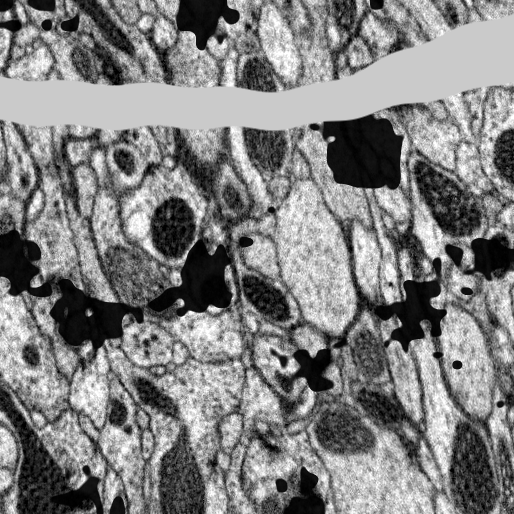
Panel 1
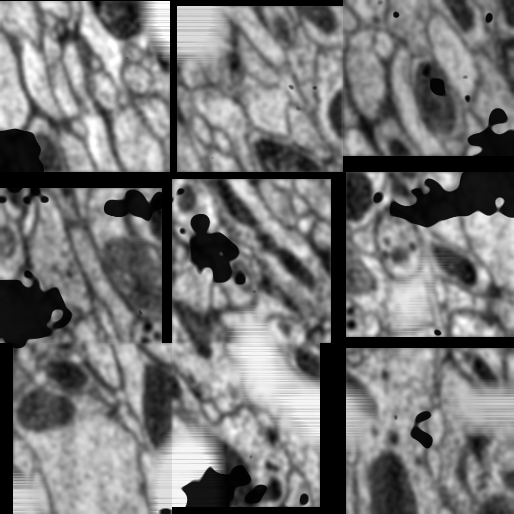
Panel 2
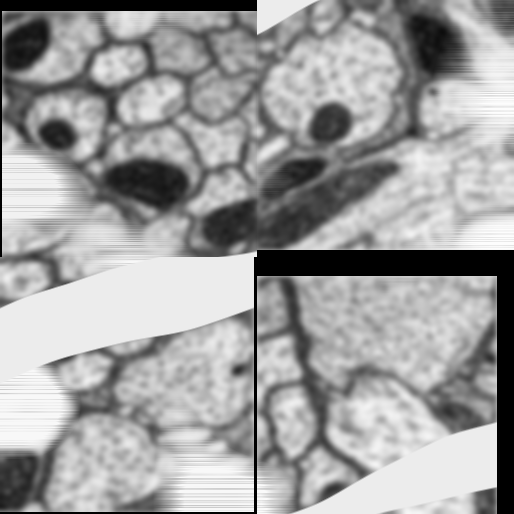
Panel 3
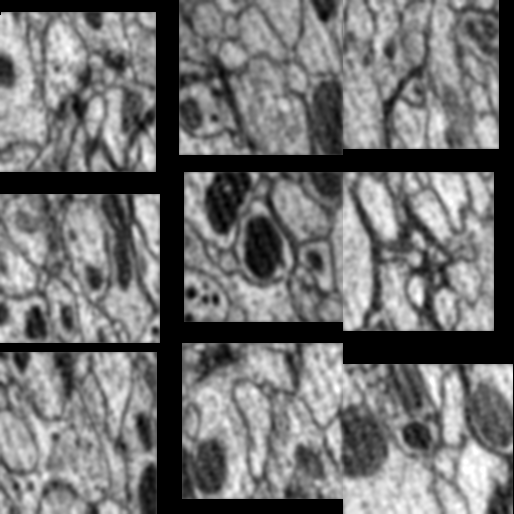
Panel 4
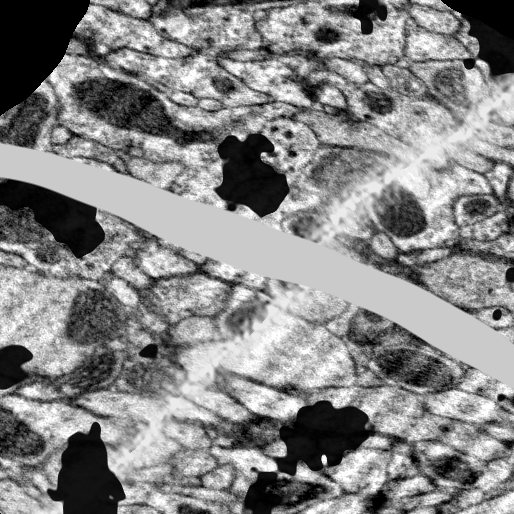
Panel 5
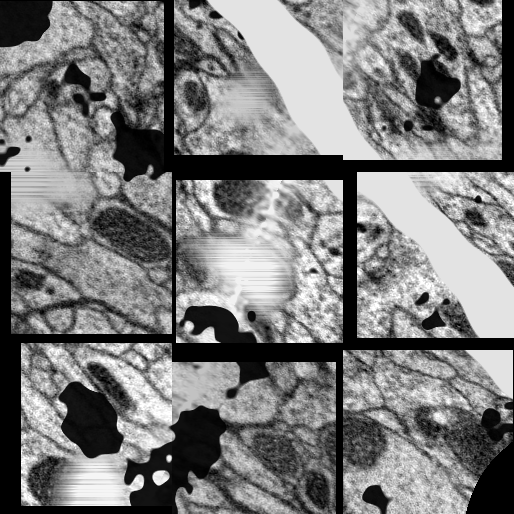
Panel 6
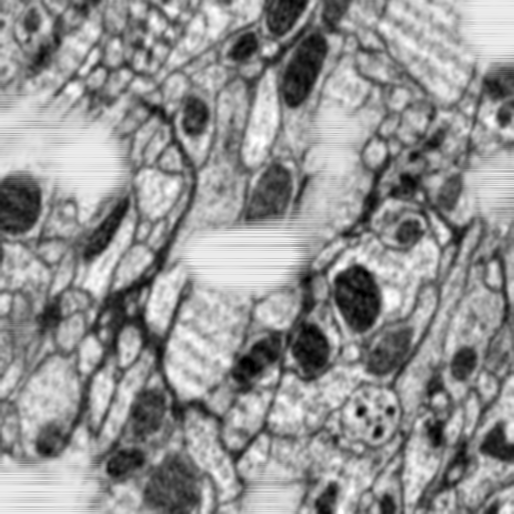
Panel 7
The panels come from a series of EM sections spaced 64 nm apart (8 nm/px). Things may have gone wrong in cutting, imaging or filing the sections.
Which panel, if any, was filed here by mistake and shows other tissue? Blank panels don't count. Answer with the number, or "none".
3

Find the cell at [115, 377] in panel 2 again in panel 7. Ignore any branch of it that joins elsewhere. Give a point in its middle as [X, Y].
[134, 379]

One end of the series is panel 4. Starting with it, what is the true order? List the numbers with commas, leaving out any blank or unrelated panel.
4, 6, 7, 5, 1, 2

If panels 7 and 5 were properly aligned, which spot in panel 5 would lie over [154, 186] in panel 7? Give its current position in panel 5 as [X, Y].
[366, 473]

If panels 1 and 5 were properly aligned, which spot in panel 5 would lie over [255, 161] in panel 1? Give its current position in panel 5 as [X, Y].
[398, 346]

